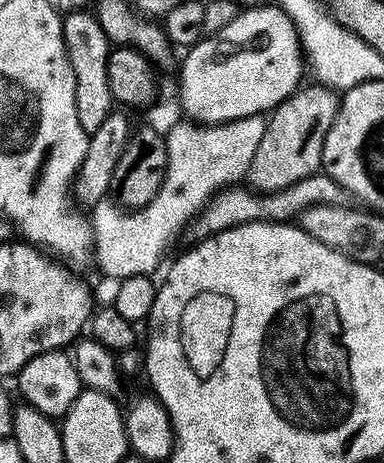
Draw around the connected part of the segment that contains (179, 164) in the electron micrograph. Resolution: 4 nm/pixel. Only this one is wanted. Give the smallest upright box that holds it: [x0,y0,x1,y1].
[90,115,266,279]

